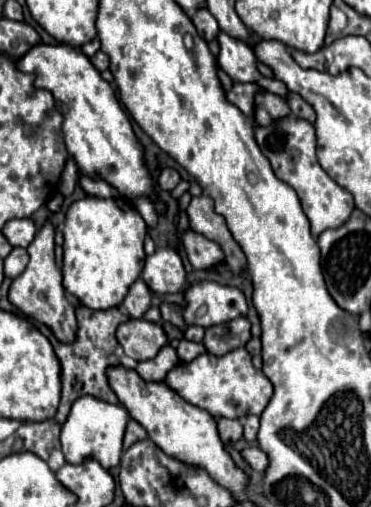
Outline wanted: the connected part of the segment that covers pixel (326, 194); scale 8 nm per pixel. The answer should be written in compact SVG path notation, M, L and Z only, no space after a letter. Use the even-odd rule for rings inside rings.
M285 116L277 124L273 122L273 126L267 126L267 128L259 126L255 130L255 140L257 140L257 146L261 148L261 152L265 154L265 158L271 162L275 176L297 192L303 212L307 214L307 218L311 222L313 238L317 238L321 232L325 232L329 228L343 226L349 220L351 212L355 210L353 196L347 190L343 190L341 186L337 186L327 176L327 172L319 166L317 154L315 154L317 136L315 136L315 126L311 122L295 118L295 116Z

